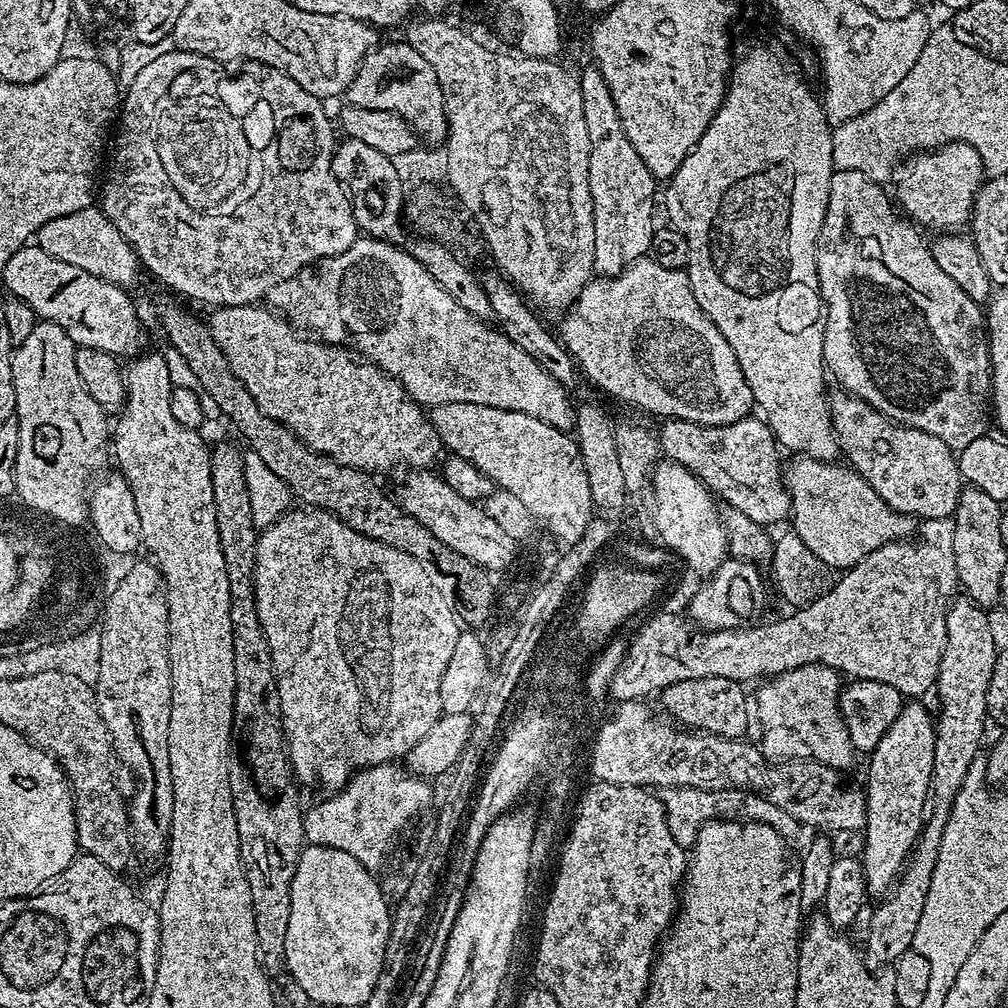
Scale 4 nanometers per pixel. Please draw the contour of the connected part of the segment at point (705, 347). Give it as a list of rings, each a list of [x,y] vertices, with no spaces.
[[[645,258],[631,264],[624,272],[619,272],[616,276],[607,278],[593,278],[589,280],[585,288],[576,298],[576,303],[567,309],[562,324],[562,343],[568,349],[572,359],[577,365],[588,374],[600,388],[605,388],[612,395],[617,396],[620,400],[629,400],[632,404],[638,404],[645,408],[648,412],[653,412],[659,418],[675,418],[677,420],[690,420],[695,424],[729,424],[730,422],[738,422],[749,415],[754,408],[754,399],[752,397],[752,387],[748,384],[746,378],[736,359],[734,358],[734,350],[730,350],[730,342],[726,342],[726,338],[722,338],[722,334],[718,330],[718,326],[714,326],[714,322],[710,322],[710,318],[698,306],[698,302],[694,298],[694,290],[688,281],[687,271],[678,268],[667,268],[662,266],[655,258]]]

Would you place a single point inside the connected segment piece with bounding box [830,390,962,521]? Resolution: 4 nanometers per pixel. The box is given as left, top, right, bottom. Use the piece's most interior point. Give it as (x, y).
(916, 474)

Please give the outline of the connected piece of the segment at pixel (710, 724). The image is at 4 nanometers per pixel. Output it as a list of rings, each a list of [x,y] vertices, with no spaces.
[[[722,675],[684,680],[671,684],[661,691],[660,698],[668,713],[681,725],[693,730],[718,733],[720,736],[741,739],[746,733],[748,722],[752,720],[750,700],[746,698],[743,683],[739,680],[724,678]]]

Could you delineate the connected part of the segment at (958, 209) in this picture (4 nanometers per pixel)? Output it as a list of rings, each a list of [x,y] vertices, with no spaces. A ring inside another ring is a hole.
[[[953,140],[951,144],[942,144],[938,148],[917,151],[909,160],[912,161],[908,165],[903,165],[905,168],[900,181],[899,176],[895,181],[894,196],[903,215],[925,229],[963,229],[960,227],[963,224],[965,227],[972,219],[976,191],[986,179],[984,163],[978,150],[961,140]]]

